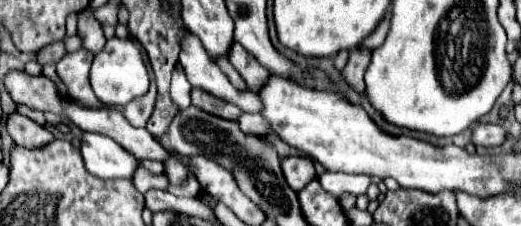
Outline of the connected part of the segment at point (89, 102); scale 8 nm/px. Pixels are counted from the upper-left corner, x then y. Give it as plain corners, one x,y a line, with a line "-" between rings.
79,48
77,52
65,54
65,58
57,64
57,76
67,88
67,100
85,108
111,108
99,104
97,96
89,84
89,68
93,62
93,52
87,48

